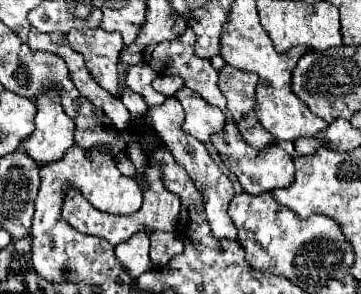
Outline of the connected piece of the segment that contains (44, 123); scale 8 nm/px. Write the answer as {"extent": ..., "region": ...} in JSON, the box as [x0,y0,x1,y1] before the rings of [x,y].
{"extent":[20,89,76,163],"region":[[[54,89],[38,97],[36,107],[36,129],[20,145],[36,163],[60,161],[64,153],[74,145],[76,125],[72,117],[64,113],[60,95]]]}

